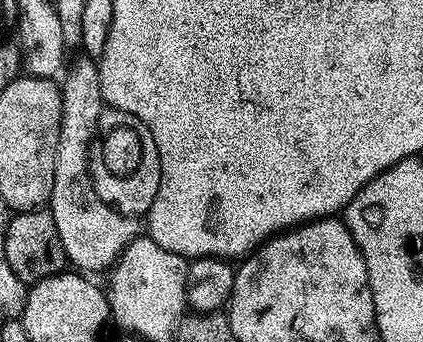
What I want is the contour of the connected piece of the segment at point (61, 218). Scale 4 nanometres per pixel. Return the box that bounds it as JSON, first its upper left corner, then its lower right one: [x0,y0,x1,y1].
[49,189,137,273]

